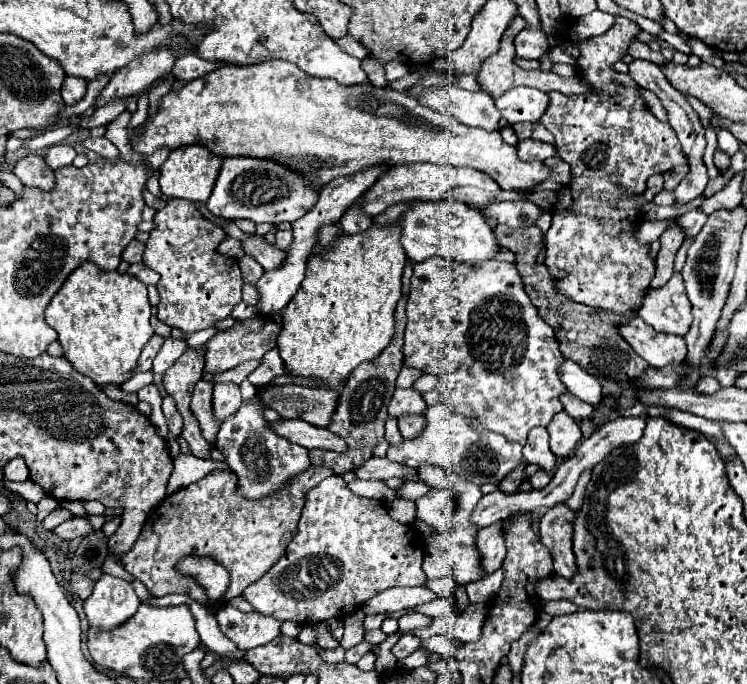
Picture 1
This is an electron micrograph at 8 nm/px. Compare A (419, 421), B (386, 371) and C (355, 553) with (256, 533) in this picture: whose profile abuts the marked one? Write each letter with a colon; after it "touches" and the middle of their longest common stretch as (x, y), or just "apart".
A: apart
B: touches (324, 466)
C: touches (293, 536)

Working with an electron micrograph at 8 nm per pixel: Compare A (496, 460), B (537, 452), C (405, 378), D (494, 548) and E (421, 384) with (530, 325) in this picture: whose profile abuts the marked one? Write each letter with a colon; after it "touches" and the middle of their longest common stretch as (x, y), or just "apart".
A: touches (476, 429)
B: touches (530, 431)
C: touches (412, 367)
D: apart
E: touches (433, 375)

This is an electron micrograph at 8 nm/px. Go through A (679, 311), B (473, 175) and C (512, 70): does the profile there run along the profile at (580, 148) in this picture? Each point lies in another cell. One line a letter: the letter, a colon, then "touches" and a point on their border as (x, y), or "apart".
A: touches (642, 296)
B: apart
C: touches (573, 94)

